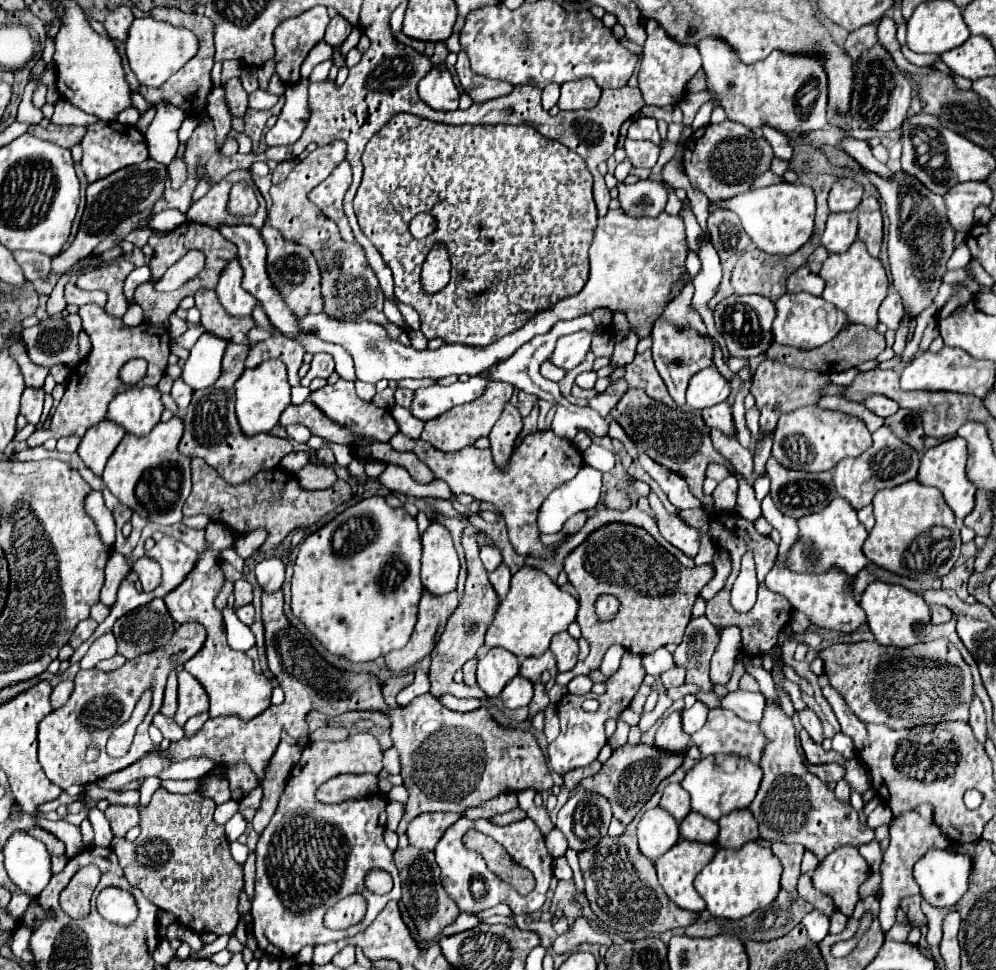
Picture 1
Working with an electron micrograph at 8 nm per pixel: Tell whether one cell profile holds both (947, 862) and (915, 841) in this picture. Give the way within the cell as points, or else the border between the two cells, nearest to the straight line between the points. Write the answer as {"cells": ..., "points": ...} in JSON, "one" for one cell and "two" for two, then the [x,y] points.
{"cells":"two","points":[[921,894],[921,888],[913,877],[912,868],[930,848],[947,850]]}

